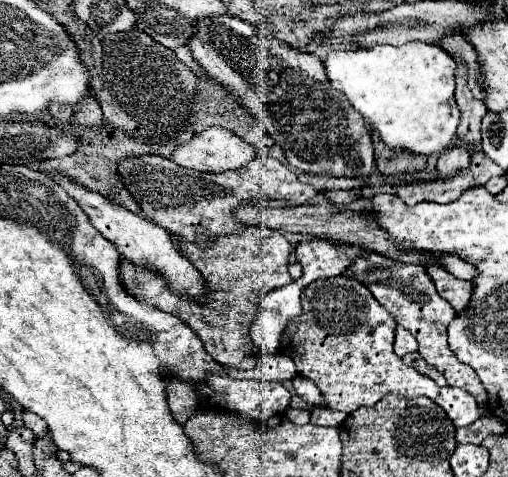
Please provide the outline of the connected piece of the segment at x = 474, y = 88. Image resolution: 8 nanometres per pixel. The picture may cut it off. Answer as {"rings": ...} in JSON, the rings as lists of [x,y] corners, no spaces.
{"rings":[[[447,34],[445,38],[439,38],[435,42],[437,46],[445,48],[447,54],[453,56],[453,60],[457,62],[457,74],[455,74],[455,84],[457,84],[457,106],[461,110],[461,124],[457,128],[457,136],[469,146],[469,150],[481,146],[481,118],[485,116],[487,112],[487,106],[485,106],[485,96],[483,96],[483,88],[481,88],[481,72],[479,70],[479,62],[477,62],[477,56],[475,56],[475,50],[473,46],[469,46],[469,42],[461,36],[461,34]]]}

